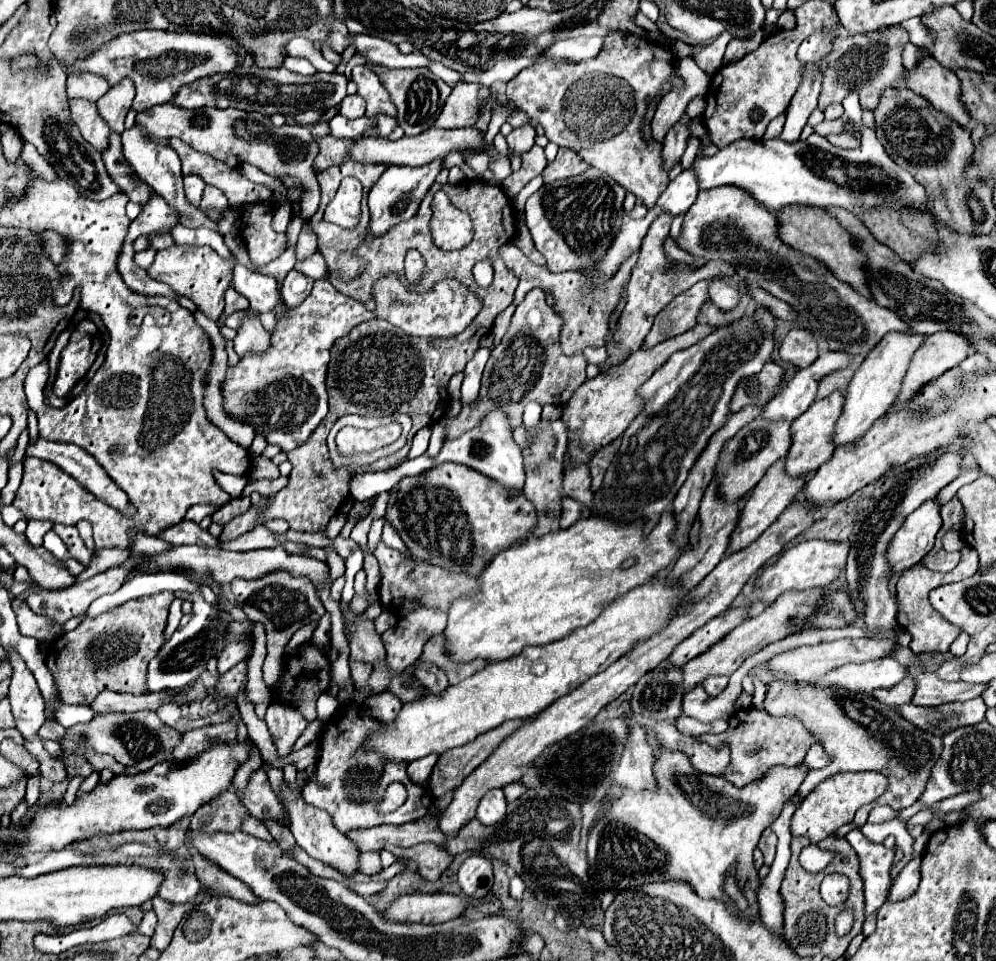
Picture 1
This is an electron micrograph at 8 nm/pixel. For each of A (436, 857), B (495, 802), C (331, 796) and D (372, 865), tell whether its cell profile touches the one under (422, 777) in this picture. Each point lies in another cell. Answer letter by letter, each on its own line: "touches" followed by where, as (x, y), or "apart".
A: apart
B: apart
C: touches (414, 782)
D: apart

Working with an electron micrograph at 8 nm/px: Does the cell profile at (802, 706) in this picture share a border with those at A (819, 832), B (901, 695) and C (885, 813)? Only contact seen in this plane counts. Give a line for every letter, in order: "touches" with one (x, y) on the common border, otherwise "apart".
A: touches (855, 771)
B: touches (879, 701)
C: touches (881, 804)

